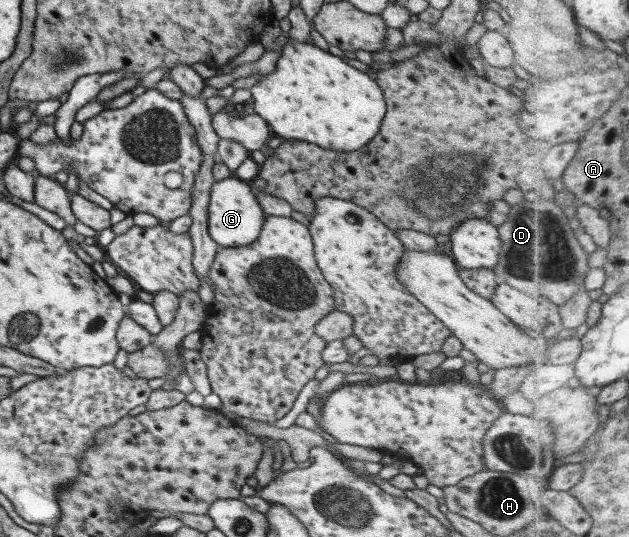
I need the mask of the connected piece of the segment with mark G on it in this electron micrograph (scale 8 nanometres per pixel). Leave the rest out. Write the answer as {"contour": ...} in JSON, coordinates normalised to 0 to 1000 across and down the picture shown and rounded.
{"contour":[[[374,328],[337,339],[329,384],[329,432],[347,460],[367,462],[401,453],[412,436],[418,400],[413,380],[407,376],[405,363],[394,348],[394,339]]]}

